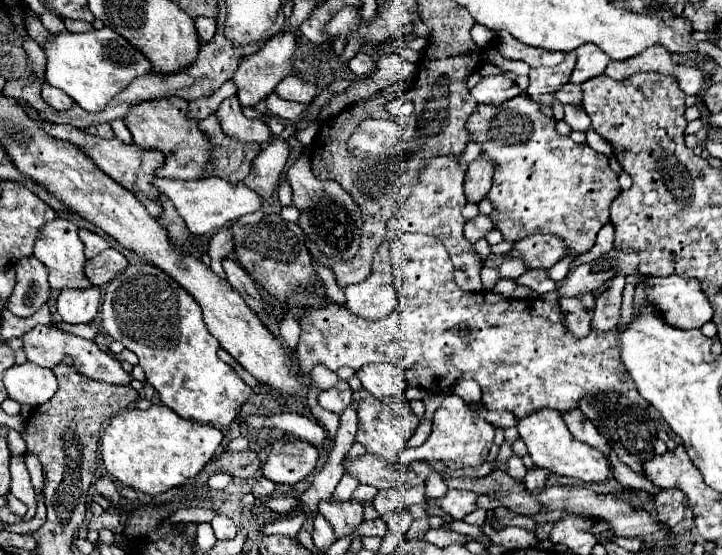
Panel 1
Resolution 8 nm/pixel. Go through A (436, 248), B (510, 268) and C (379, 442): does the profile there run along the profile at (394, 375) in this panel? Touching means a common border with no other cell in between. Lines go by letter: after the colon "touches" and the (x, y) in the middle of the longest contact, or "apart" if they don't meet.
A: touches (387, 363)
B: apart
C: touches (380, 397)

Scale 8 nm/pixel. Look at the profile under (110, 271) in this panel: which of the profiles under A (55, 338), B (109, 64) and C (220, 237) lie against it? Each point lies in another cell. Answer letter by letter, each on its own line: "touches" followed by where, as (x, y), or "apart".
A: apart
B: apart
C: apart

